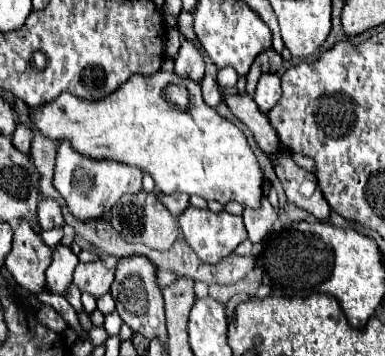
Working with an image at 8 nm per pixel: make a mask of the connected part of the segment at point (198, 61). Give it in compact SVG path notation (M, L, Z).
M183 39L181 49L175 57L175 73L181 77L191 77L193 81L201 81L205 75L205 59L201 49L189 41Z

